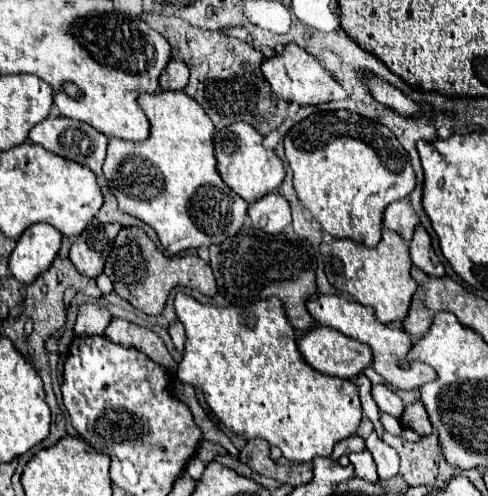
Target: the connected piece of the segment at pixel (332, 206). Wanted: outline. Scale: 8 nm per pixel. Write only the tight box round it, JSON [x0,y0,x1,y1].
[285,112,417,248]

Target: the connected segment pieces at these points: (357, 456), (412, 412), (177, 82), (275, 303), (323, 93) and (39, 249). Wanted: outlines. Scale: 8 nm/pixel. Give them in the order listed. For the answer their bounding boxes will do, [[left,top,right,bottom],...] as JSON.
[[348,448,379,480],[401,402,433,436],[159,60,189,90],[175,292,363,462],[261,44,349,106],[9,224,61,284]]

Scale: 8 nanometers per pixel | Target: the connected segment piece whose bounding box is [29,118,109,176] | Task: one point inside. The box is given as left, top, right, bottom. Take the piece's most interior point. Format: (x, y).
(72, 139)

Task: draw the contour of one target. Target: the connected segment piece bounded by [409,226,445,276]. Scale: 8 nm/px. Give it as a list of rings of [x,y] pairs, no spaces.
[[[417,226],[415,236],[409,242],[409,250],[411,250],[411,260],[419,270],[427,272],[429,276],[445,276],[445,266],[437,258],[431,246],[431,238],[423,226]]]

